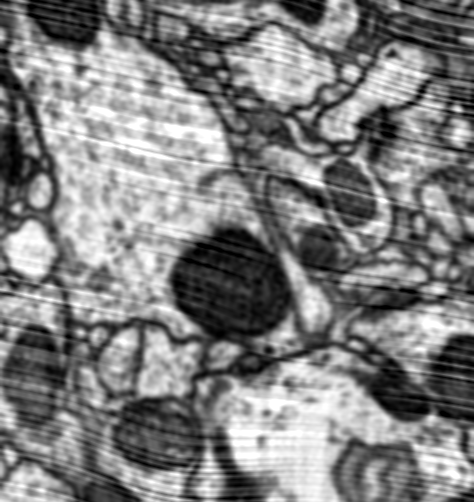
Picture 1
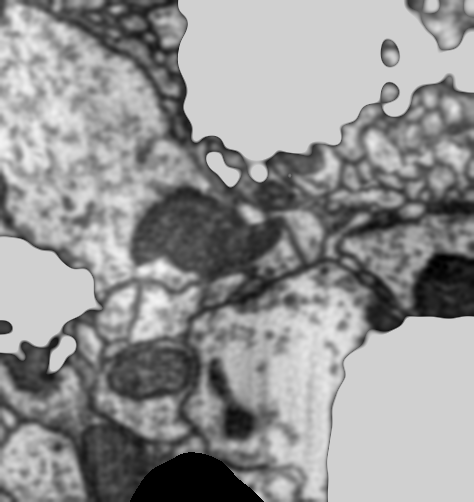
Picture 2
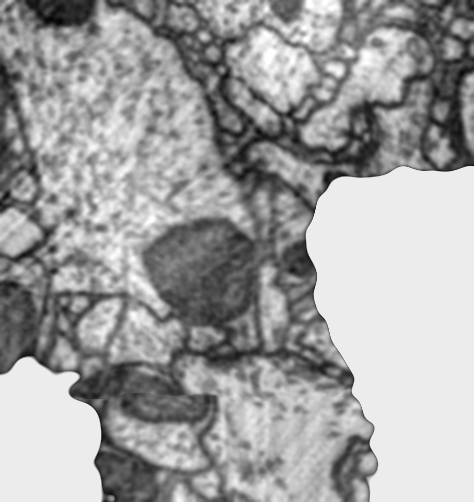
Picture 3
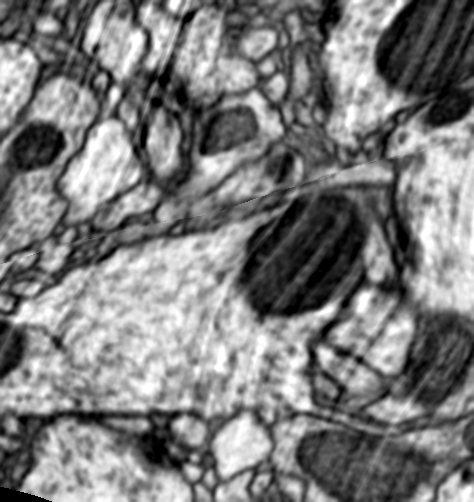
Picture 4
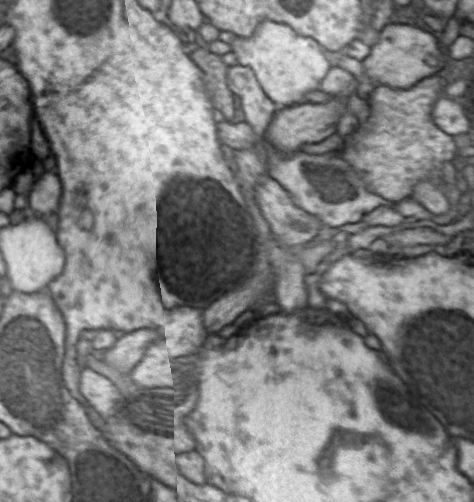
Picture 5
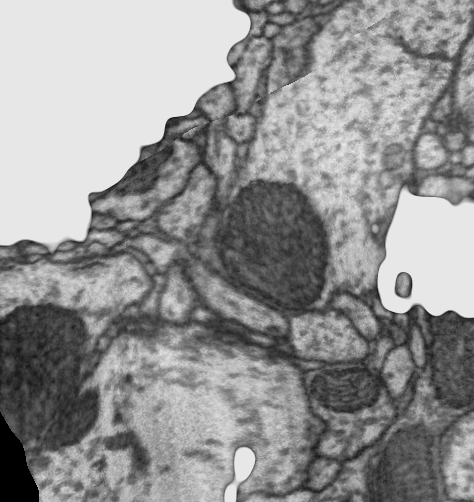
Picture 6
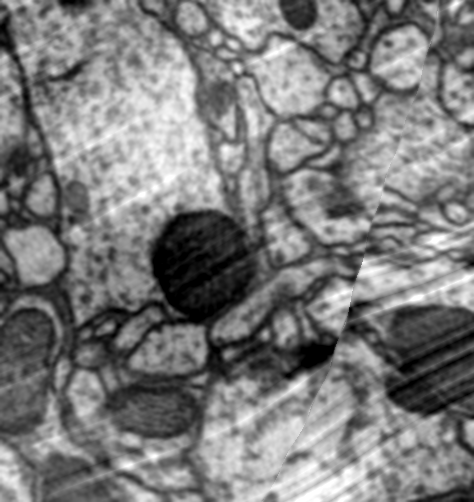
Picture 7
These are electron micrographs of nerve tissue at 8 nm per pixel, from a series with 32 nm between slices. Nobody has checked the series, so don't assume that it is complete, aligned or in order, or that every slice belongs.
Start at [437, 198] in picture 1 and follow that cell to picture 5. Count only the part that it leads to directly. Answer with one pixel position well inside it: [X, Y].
[434, 201]

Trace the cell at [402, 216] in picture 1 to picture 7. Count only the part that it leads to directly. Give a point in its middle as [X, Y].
[388, 218]

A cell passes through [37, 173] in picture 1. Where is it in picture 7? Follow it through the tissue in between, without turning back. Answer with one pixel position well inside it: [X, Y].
[42, 199]

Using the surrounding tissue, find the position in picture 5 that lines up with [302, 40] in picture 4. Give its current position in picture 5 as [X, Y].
[444, 237]

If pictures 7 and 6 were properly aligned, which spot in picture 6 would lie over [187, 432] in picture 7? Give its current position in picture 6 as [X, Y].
[319, 407]

